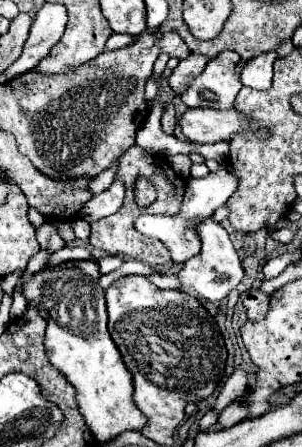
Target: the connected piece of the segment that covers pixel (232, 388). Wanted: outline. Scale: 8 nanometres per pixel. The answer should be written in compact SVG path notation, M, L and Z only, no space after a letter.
M235 369L233 375L227 379L225 387L221 389L217 403L215 403L215 411L221 413L229 403L233 403L241 393L247 391L247 373L243 369Z

